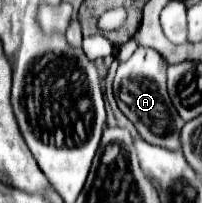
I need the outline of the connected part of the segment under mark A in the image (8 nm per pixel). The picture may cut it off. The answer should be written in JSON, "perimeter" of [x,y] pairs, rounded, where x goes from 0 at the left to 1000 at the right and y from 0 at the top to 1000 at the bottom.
{"perimeter":[[[688,232],[629,300],[589,300],[559,458],[609,567],[678,626],[688,665],[748,704],[847,744],[896,744],[896,635],[916,596],[866,547],[817,419],[827,300],[787,261],[748,261],[728,232]]]}

